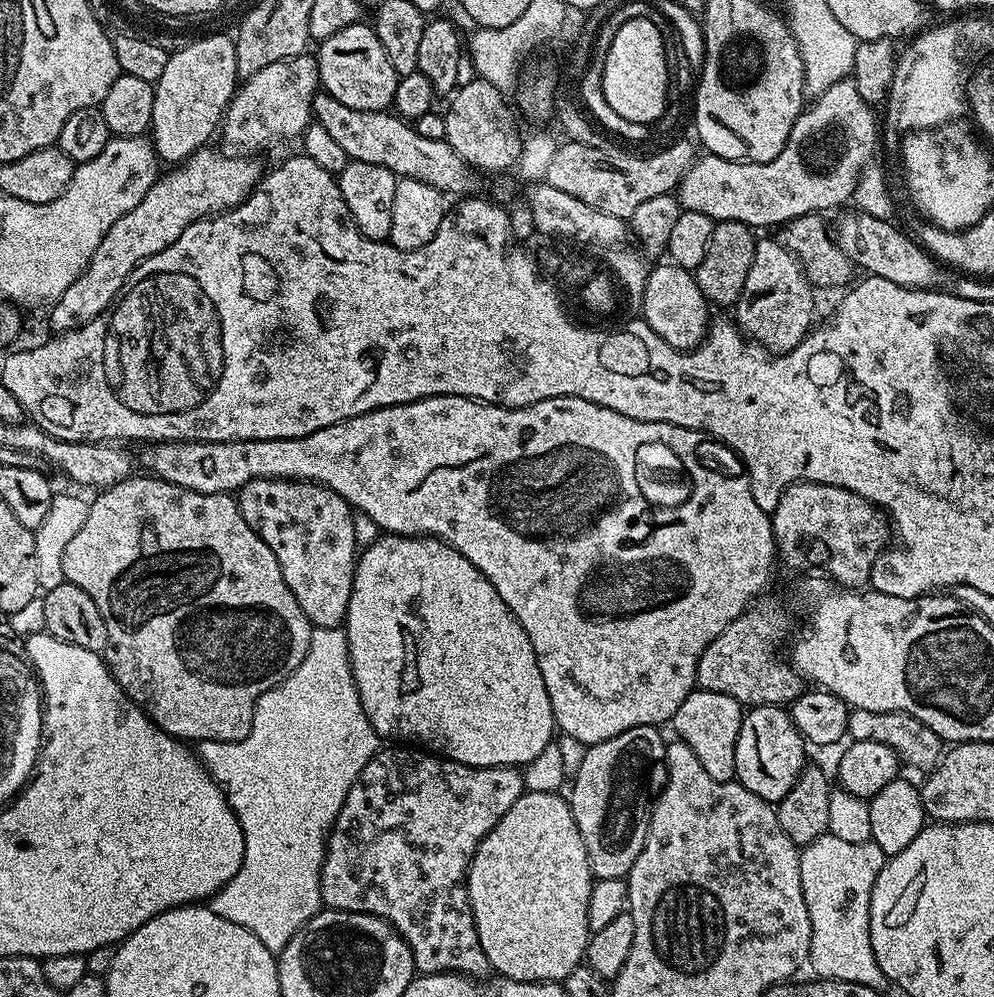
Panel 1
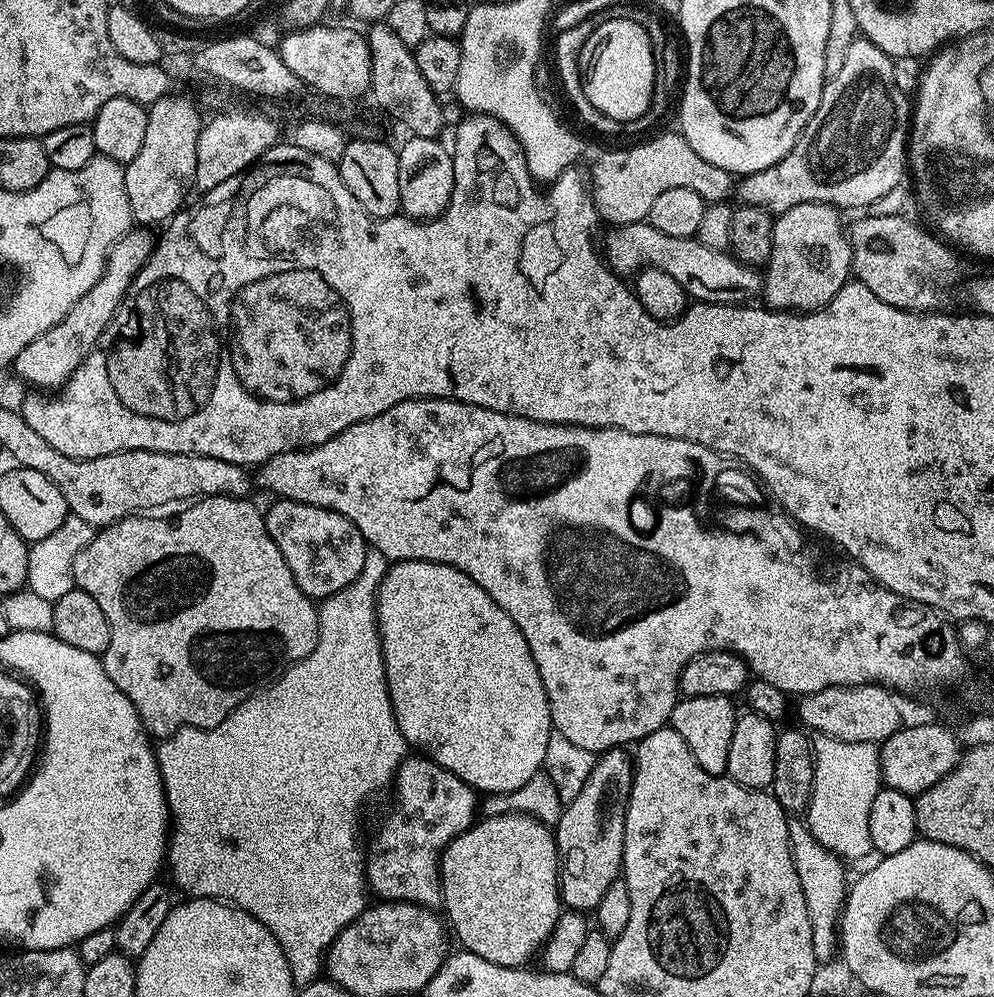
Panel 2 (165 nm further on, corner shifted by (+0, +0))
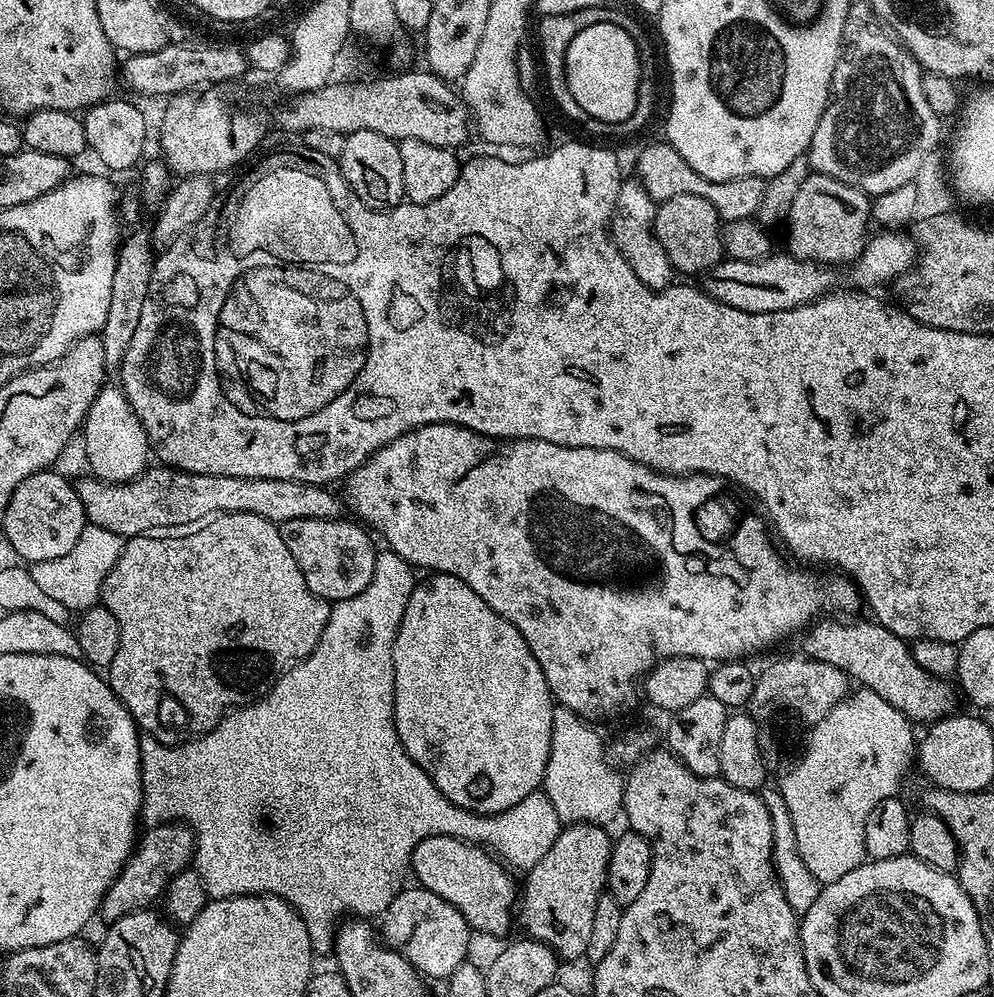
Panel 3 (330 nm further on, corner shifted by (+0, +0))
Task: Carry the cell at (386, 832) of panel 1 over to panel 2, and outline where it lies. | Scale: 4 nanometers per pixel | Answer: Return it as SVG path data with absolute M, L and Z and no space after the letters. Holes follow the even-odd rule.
M420 754L409 755L400 764L392 792L392 813L380 824L376 837L372 840L372 852L366 856L366 884L377 892L381 901L405 900L411 904L420 904L423 908L435 909L441 903L440 856L444 847L458 834L472 827L477 819L478 793L450 770L435 764Z

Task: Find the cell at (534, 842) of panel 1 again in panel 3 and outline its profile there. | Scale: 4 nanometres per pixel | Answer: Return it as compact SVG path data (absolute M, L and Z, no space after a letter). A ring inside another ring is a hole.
M431 836L412 852L410 865L411 875L416 875L415 883L421 888L438 894L438 898L446 898L450 906L454 906L466 918L473 933L485 932L488 936L500 936L511 924L514 924L514 905L518 900L518 884L512 881L512 875L492 854L476 844L467 844L458 838L449 836Z

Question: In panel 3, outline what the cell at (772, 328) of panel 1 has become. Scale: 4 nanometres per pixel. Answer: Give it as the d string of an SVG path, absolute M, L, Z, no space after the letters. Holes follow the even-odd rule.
M812 172L798 186L786 221L788 227L787 255L808 260L811 264L837 266L851 265L862 254L869 239L870 197L867 192L858 190L838 178L830 178L821 172Z

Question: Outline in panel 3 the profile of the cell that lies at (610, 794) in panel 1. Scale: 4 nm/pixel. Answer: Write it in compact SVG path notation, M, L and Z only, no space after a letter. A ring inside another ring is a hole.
M569 824L561 827L554 846L523 877L522 899L518 904L518 924L525 928L533 940L550 946L561 961L583 957L590 946L590 929L594 926L594 906L598 898L606 892L606 870L610 862L613 837L607 836L605 829L598 824Z

